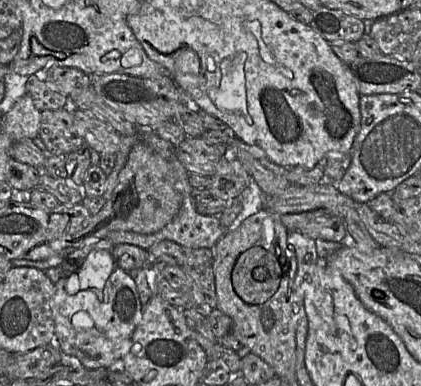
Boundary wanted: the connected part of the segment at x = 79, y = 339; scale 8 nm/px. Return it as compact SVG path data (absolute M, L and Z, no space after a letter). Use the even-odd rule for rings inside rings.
M116 262L116 267L103 289L104 298L102 300L91 289L80 290L76 294L70 295L66 290L66 285L69 277L74 274L78 274L78 269L71 273L65 273L55 283L55 291L52 298L52 312L55 320L56 345L63 354L77 357L87 369L119 366L120 361L132 346L132 334L142 317L143 305L137 285L130 272L119 267Z

